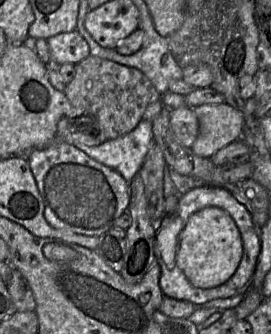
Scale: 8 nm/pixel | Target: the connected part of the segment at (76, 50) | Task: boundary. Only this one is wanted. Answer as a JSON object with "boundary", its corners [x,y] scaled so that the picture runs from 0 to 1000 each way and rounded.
{"boundary":[[[288,93],[221,99],[170,117],[196,198],[288,192],[332,168],[328,135]]]}

